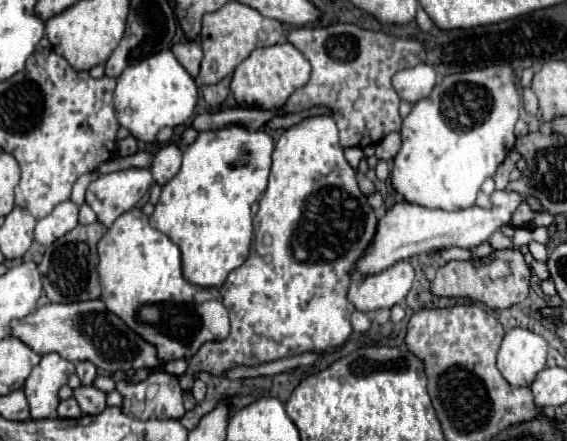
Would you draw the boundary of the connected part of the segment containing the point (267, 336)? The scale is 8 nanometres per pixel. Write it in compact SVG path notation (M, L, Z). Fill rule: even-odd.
M309 117L299 125L285 129L275 143L269 185L259 199L259 211L253 219L253 249L259 257L247 257L245 263L231 271L221 287L223 305L229 309L231 333L217 343L205 343L197 355L189 359L195 373L207 371L223 375L237 365L261 365L281 357L299 355L317 349L341 347L351 335L351 313L355 307L347 299L349 271L371 243L377 217L357 185L357 171L347 163L345 149L339 145L339 131L333 117Z

